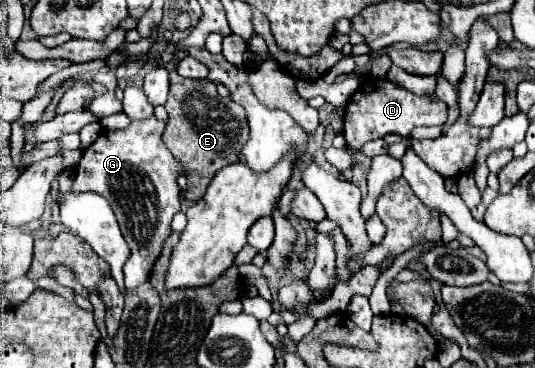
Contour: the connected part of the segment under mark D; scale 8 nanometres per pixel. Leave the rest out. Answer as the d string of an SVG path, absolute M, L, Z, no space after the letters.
M364 79L358 91L352 95L344 109L344 139L346 145L354 151L360 151L366 141L384 137L388 133L400 133L408 137L416 127L428 125L444 125L448 115L448 107L442 101L432 101L428 97L420 97L410 93L408 89L388 81L388 79Z

